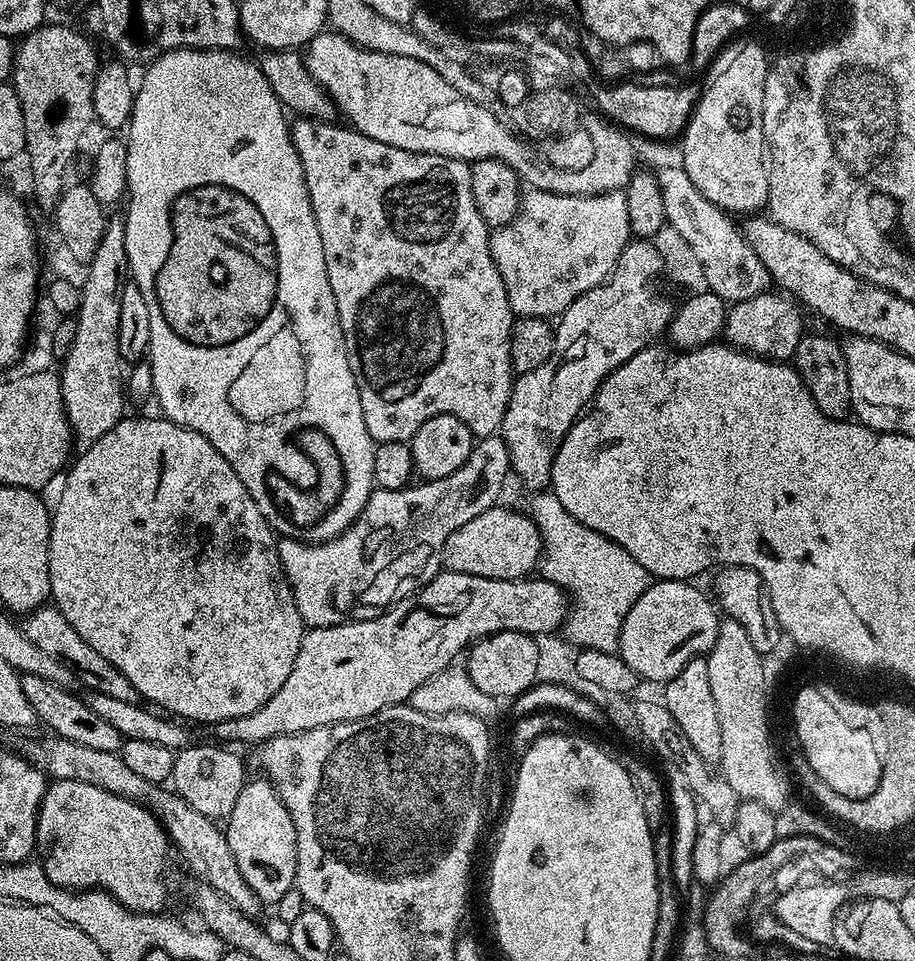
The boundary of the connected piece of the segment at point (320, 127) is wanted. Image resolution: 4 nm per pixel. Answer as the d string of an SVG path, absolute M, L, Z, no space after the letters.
M300 118L291 125L290 131L294 146L298 150L298 158L302 158L302 170L306 174L306 190L310 194L314 218L318 222L318 234L322 234L322 254L326 254L326 278L330 278L330 290L334 290L334 302L338 306L338 318L340 319L342 334L344 335L344 349L350 358L350 370L354 374L354 382L358 386L358 398L362 398L362 418L366 418L366 430L370 430L370 434L377 444L381 444L382 442L398 442L399 440L408 442L411 441L412 435L418 430L418 426L422 426L422 422L426 422L435 416L450 414L454 418L466 422L466 426L472 432L473 437L483 438L485 436L497 435L502 418L506 414L506 406L512 393L512 381L514 379L512 359L510 358L510 334L512 333L514 313L510 306L510 298L506 294L506 286L502 282L502 274L498 274L498 266L494 266L494 258L490 254L490 229L474 202L472 169L469 161L455 160L452 157L442 157L438 154L398 150L398 146L386 146L386 142L378 142L374 138L366 138L366 134L356 131L351 126L335 128L334 125L335 123L332 122Z

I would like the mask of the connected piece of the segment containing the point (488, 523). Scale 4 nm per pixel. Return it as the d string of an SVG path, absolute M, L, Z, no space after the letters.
M487 508L478 518L470 518L446 538L442 564L447 571L474 574L478 578L495 580L523 580L537 571L542 559L544 543L531 515L512 508Z

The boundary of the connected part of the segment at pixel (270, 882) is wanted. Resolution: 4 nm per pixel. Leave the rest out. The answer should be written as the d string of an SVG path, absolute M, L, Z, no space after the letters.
M249 779L242 794L238 794L238 802L234 802L234 810L230 810L226 821L226 835L230 842L230 854L234 856L242 878L246 878L246 886L250 886L250 890L254 890L262 902L275 902L282 898L282 894L293 891L296 883L296 831L290 810L286 810L282 798L278 798L272 781L259 779Z

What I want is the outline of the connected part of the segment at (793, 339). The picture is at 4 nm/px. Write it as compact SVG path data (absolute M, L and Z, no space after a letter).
M769 290L754 298L735 301L729 307L723 339L742 352L763 356L766 360L788 362L798 350L798 342L806 334L803 315L801 305L793 297L780 290Z

